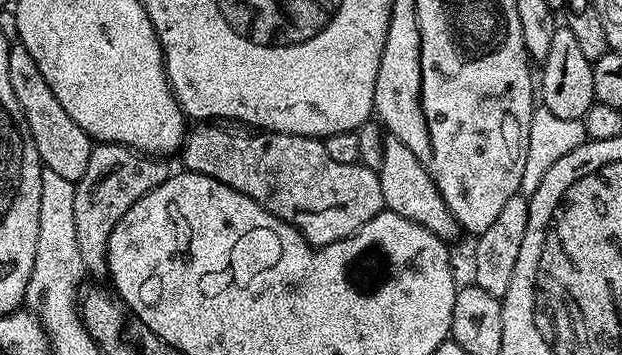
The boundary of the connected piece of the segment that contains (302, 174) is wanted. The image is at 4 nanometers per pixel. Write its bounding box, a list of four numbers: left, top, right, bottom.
[180,122,386,246]

